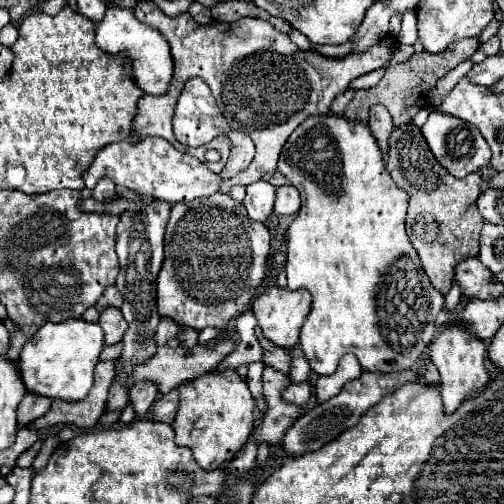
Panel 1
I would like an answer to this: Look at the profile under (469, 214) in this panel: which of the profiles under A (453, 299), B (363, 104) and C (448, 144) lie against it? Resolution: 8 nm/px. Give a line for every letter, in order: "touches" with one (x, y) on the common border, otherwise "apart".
A: touches (450, 288)
B: touches (402, 125)
C: touches (440, 163)

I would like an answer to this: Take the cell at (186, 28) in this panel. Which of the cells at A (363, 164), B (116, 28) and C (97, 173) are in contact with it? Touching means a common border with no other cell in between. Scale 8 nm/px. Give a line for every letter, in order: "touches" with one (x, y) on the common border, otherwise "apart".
A: touches (293, 131)
B: touches (169, 52)
C: touches (160, 137)

